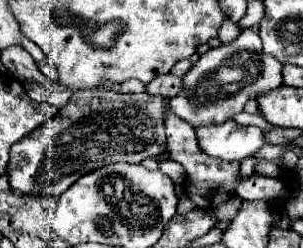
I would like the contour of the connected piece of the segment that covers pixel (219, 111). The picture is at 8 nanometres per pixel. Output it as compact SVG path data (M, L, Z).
M244 30L240 36L220 48L212 48L200 56L200 60L184 76L184 90L170 98L170 108L174 114L184 118L190 126L198 128L204 124L226 122L234 114L244 110L244 104L266 90L282 86L282 64L262 50L262 40L256 32Z

